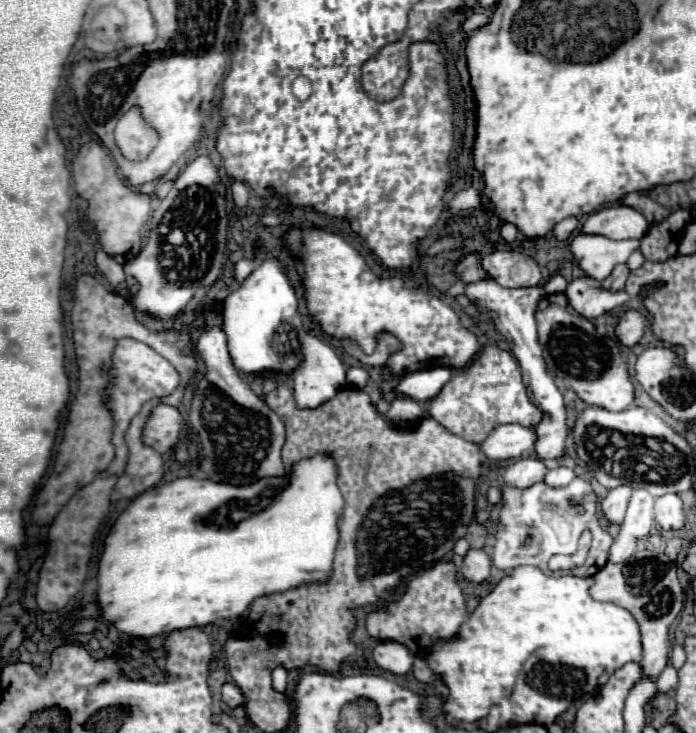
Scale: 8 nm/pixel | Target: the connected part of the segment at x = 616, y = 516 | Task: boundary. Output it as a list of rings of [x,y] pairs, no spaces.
[[[616,486],[612,488],[600,502],[602,514],[604,514],[604,524],[620,524],[624,518],[624,512],[628,508],[632,488],[630,486]]]

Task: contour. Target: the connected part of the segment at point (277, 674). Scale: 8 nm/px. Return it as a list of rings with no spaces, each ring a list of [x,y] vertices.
[[[282,666],[274,670],[274,674],[272,674],[272,680],[274,680],[274,688],[276,688],[276,690],[284,692],[284,690],[288,688],[288,672],[286,672]]]

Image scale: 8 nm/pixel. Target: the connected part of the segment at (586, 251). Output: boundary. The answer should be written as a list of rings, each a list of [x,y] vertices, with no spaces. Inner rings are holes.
[[[580,234],[570,242],[578,266],[598,282],[608,278],[616,264],[626,264],[628,256],[638,248],[640,240],[610,240],[596,234]]]

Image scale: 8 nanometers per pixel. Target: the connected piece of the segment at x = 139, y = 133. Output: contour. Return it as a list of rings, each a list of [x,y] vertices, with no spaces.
[[[132,106],[116,124],[116,144],[128,160],[142,160],[154,150],[160,134],[146,126],[138,106]]]

